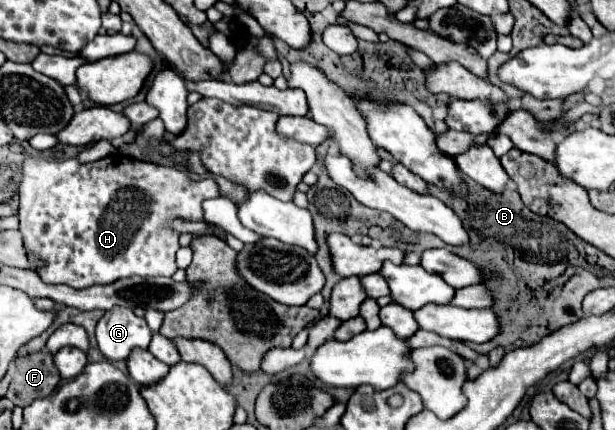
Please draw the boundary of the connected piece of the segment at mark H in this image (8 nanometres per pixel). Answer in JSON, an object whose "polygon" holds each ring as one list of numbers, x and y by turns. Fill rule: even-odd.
{"polygon":[[110,154,102,160,96,162,88,162,88,164,80,164,78,160,70,158,70,160,56,160,56,158,36,158,36,156,26,156,24,164,22,164,22,182,20,182,20,210,18,210,18,218,20,218,20,232,24,236,26,248,34,254,34,258,42,258,46,262,46,266,42,270,38,270,40,278,48,284,68,284,76,290,94,286,94,284,110,284,116,282,118,278,128,278,128,276,172,276,178,268,176,268,176,252,180,248,178,244,178,234,174,234,170,230,170,222,172,218,186,218,192,222,200,222,202,220,202,200,206,198,216,198,218,196,218,184,214,182,214,178,204,178,204,180,192,180,186,172,178,170,178,168,170,168,170,166,158,166,158,164,148,164,148,162,140,162,122,154]]}

